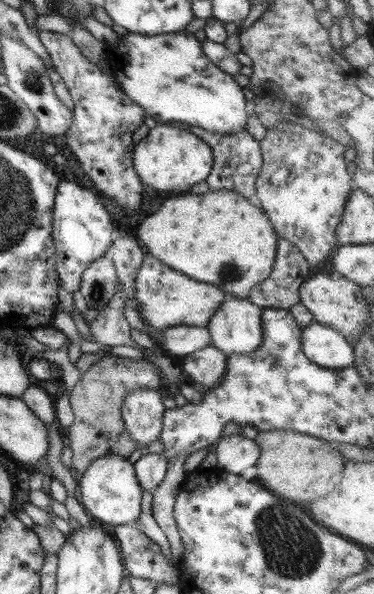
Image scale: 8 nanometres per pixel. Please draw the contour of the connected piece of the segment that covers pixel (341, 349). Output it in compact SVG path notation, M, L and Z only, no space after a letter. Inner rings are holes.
M313 322L302 328L302 353L326 369L344 369L355 364L354 347L334 328Z

